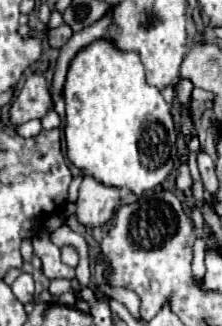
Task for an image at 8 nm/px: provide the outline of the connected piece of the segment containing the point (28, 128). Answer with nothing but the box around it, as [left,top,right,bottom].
[17,120,43,138]

